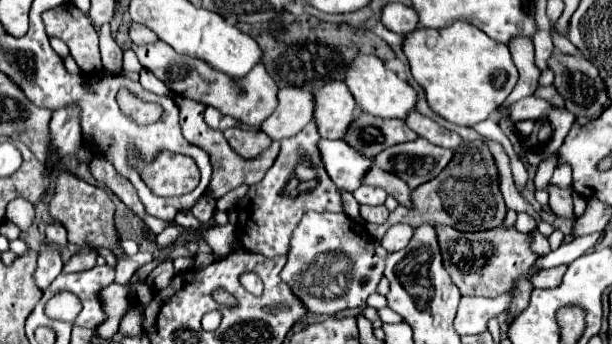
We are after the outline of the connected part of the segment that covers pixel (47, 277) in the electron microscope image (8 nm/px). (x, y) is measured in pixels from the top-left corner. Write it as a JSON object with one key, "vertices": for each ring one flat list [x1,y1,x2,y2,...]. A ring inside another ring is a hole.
{"vertices":[[47,241,41,243,39,257,37,257,37,269,33,273,35,285,41,291,45,291,51,285,51,281,55,281,55,277,61,273,61,267,63,267,63,261,61,261,59,249,53,249]]}

